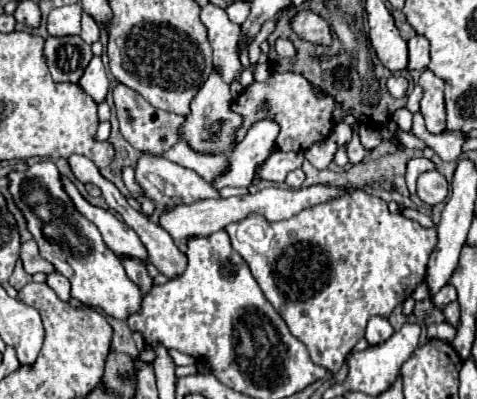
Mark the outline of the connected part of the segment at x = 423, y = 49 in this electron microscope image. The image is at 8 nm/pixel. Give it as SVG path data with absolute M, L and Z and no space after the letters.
M414 36L408 40L408 66L406 70L422 70L430 62L428 42L422 36Z

